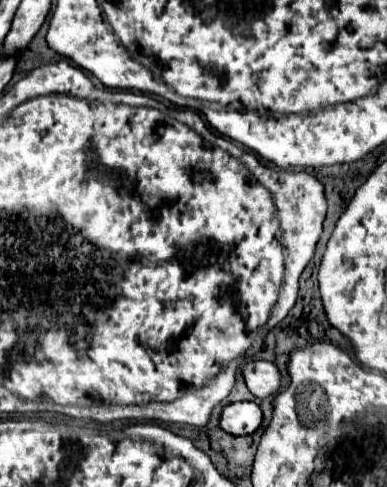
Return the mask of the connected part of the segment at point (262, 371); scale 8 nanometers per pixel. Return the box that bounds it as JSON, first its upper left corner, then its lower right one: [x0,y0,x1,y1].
[241,361,281,399]

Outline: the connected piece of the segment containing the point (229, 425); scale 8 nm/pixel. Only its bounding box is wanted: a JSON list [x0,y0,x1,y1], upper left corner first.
[219,401,263,435]

